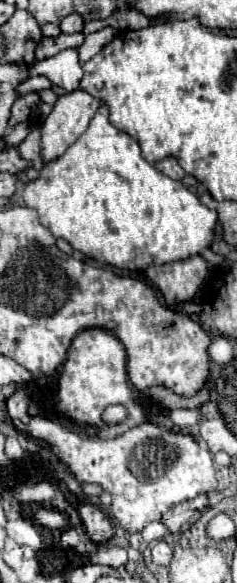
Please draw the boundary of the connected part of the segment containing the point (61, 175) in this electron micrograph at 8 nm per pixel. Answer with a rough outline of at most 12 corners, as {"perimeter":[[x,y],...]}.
{"perimeter":[[101,105],[27,207],[117,269],[211,247],[217,213]]}

